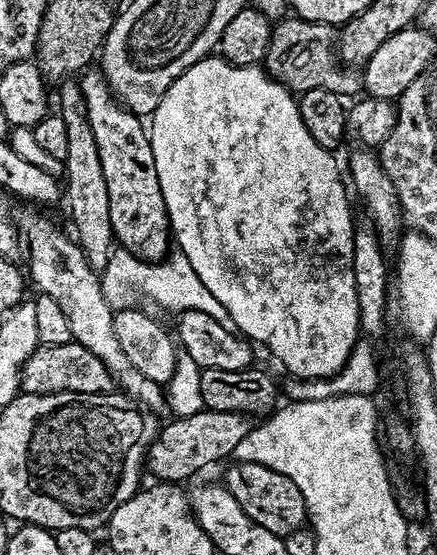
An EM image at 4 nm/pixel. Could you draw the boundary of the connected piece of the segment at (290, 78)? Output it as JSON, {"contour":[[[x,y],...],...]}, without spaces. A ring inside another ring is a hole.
{"contour":[[[287,16],[271,29],[264,69],[270,77],[298,96],[312,88],[324,88],[343,96],[358,96],[364,90],[361,73],[353,66],[340,64],[335,27],[324,22],[307,22],[297,16]]]}

